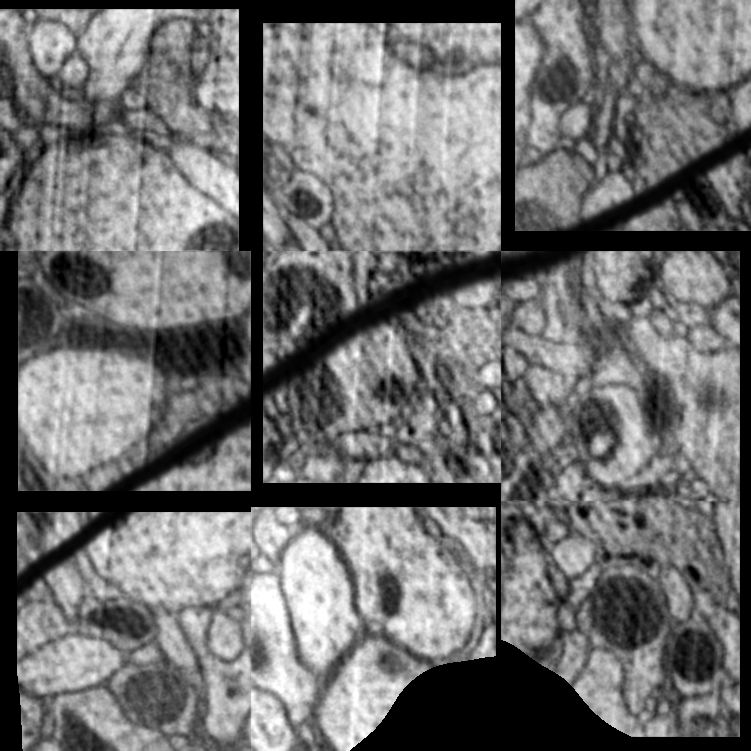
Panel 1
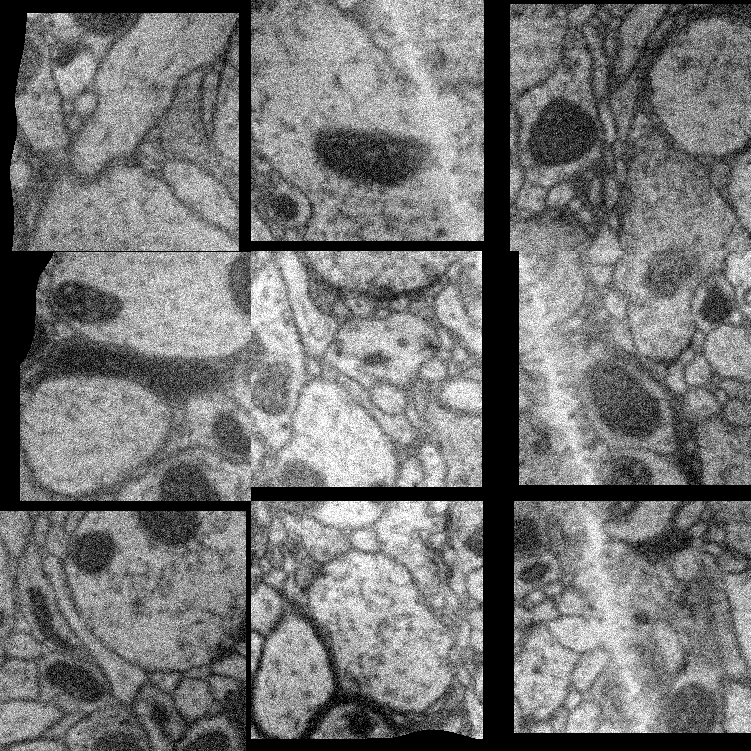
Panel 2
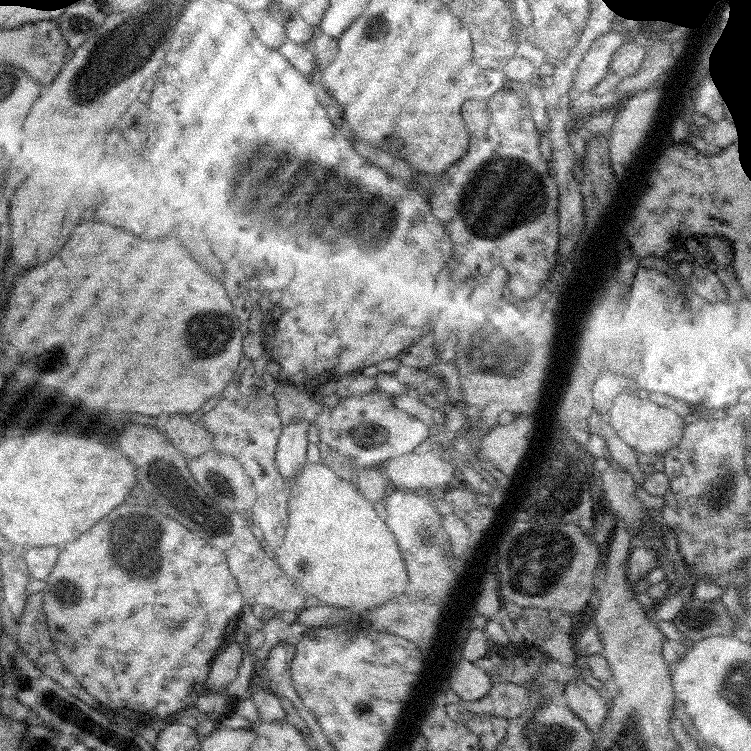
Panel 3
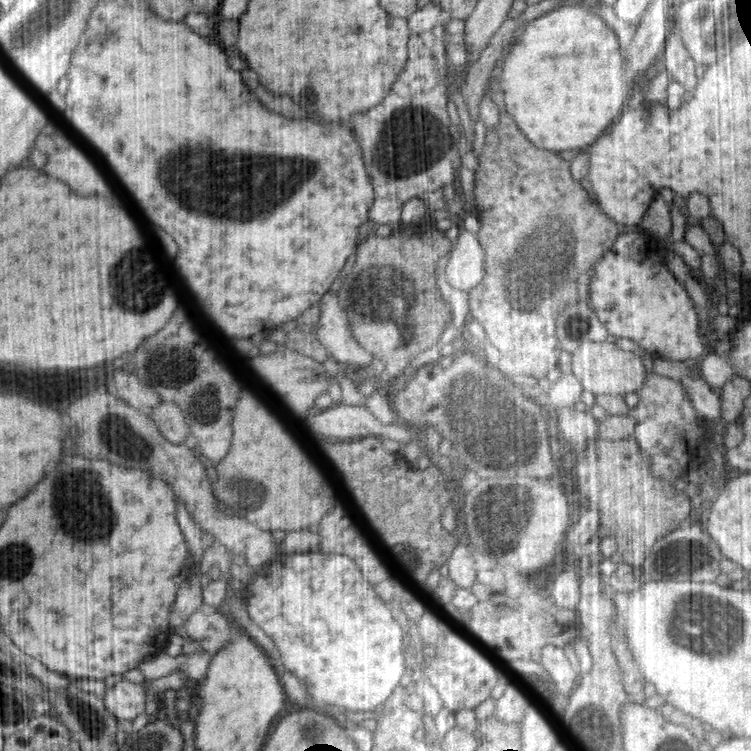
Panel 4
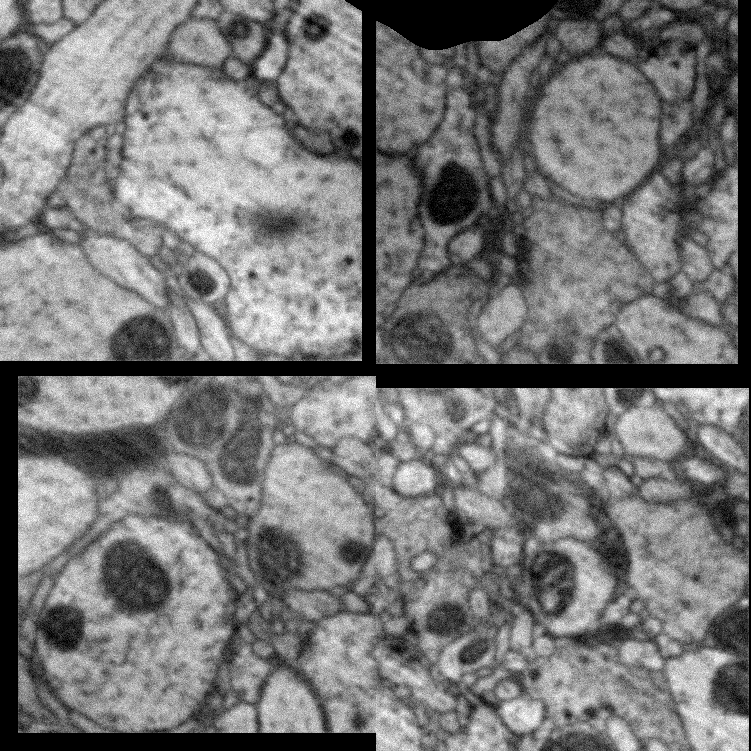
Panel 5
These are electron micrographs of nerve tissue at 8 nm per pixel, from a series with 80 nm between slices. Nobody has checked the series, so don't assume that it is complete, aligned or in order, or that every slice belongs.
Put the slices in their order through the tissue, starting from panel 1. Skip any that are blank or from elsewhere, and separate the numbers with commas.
1, 5, 2, 4, 3

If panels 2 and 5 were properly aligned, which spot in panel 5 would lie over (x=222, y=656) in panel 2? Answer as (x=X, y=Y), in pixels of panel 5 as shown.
(x=204, y=712)

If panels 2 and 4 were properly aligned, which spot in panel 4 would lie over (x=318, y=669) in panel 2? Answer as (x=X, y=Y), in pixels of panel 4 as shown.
(x=265, y=677)

